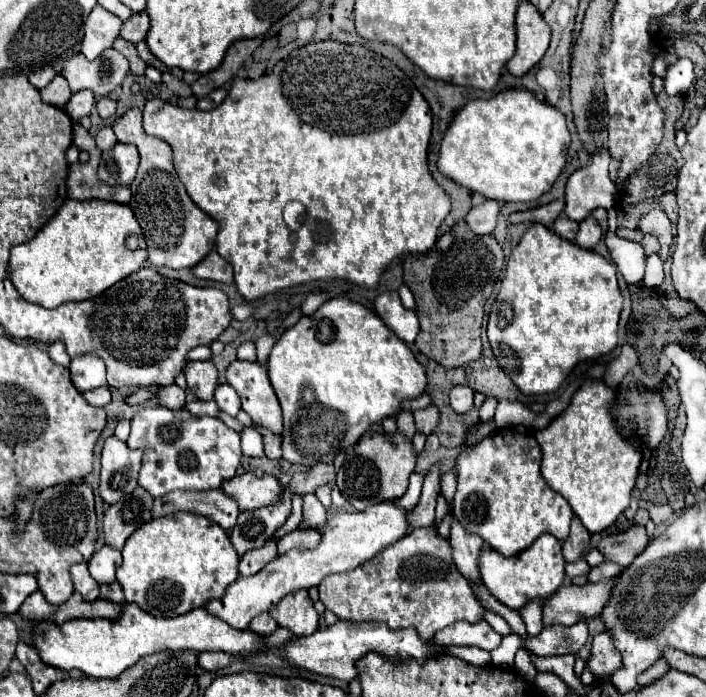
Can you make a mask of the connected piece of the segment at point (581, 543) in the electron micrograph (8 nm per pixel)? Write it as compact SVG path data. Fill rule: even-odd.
M573 516L571 532L569 532L567 540L563 542L563 558L567 562L575 562L577 558L581 558L589 548L589 540L591 540L591 534L585 530L581 520L577 516Z

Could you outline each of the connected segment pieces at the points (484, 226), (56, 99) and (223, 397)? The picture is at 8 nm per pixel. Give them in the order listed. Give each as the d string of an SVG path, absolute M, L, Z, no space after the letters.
M487 200L485 204L471 208L469 214L465 216L465 222L475 234L491 234L497 224L499 210L501 210L501 202Z
M57 74L45 88L41 88L39 94L41 94L41 100L45 104L59 106L59 108L63 108L71 98L71 90L69 90L69 86L61 74Z
M229 384L217 386L217 390L215 390L215 402L229 416L237 416L237 412L241 410L241 402L237 398L237 392Z

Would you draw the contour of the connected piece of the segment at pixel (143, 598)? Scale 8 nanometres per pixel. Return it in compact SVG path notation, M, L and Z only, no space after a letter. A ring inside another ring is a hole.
M177 512L163 518L153 518L145 526L137 528L123 548L123 564L117 570L117 582L125 592L125 602L137 602L141 610L153 616L181 616L189 610L201 608L207 600L221 598L233 580L237 580L239 556L229 542L229 534L205 516Z

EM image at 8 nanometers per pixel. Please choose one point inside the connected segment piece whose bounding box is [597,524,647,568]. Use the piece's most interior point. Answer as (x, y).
(621, 549)

